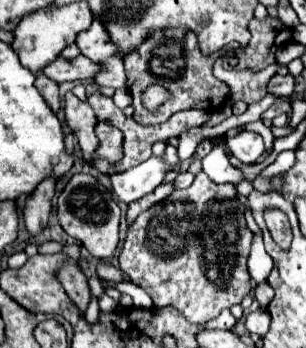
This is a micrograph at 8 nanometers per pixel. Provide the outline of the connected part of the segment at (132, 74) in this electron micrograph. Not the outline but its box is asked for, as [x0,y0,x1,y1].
[125,30,229,124]

